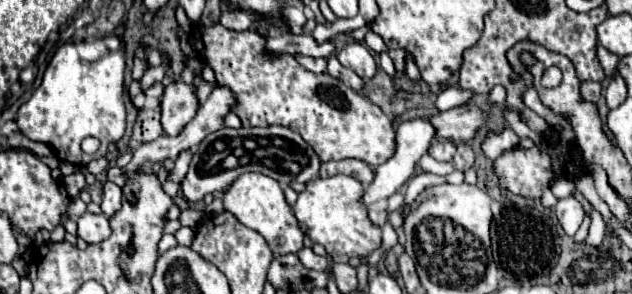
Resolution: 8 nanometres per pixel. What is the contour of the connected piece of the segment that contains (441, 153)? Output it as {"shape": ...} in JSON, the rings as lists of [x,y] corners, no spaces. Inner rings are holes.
{"shape":[[[436,140],[436,142],[432,142],[432,146],[428,150],[428,154],[440,162],[450,162],[454,152],[456,152],[456,144],[452,140]]]}

